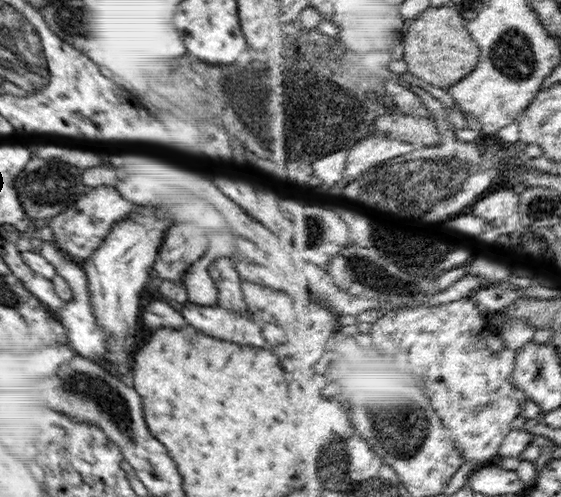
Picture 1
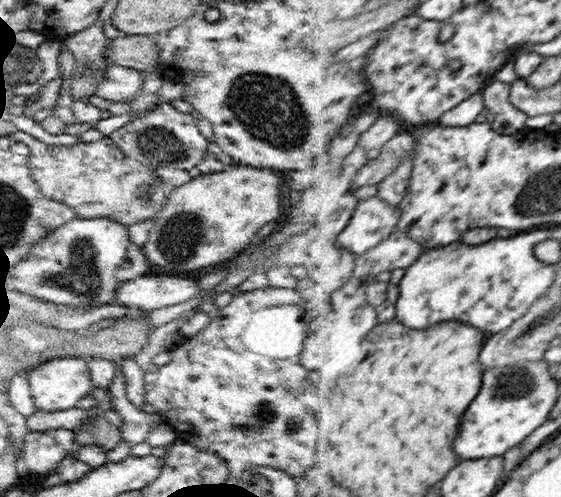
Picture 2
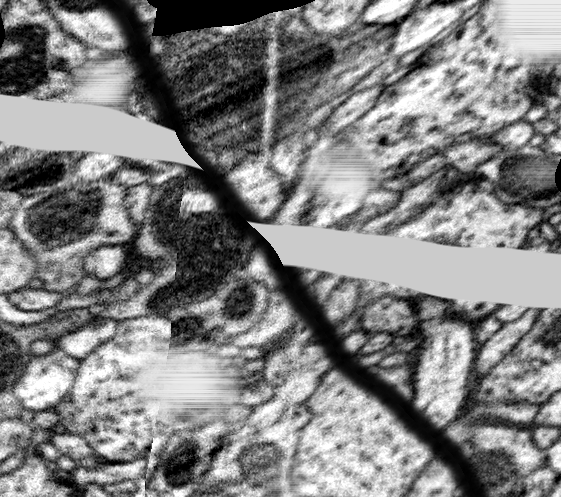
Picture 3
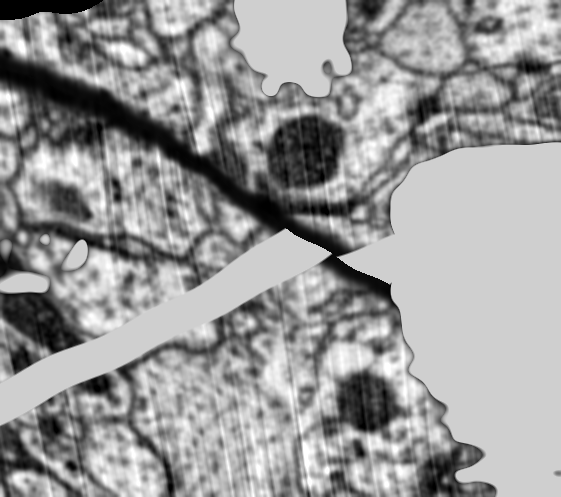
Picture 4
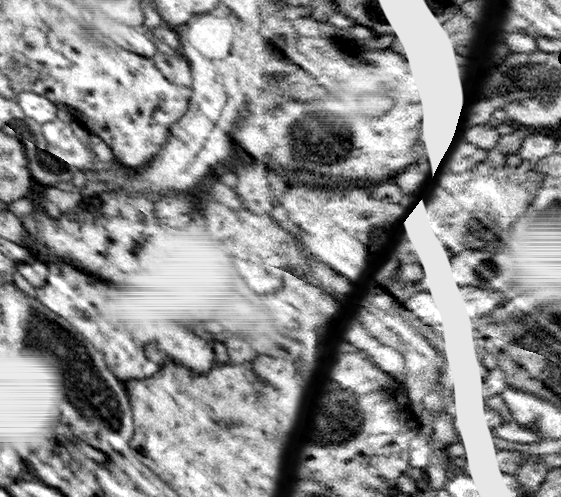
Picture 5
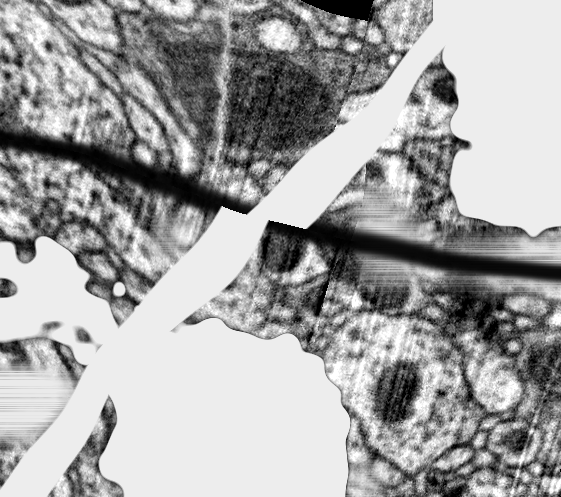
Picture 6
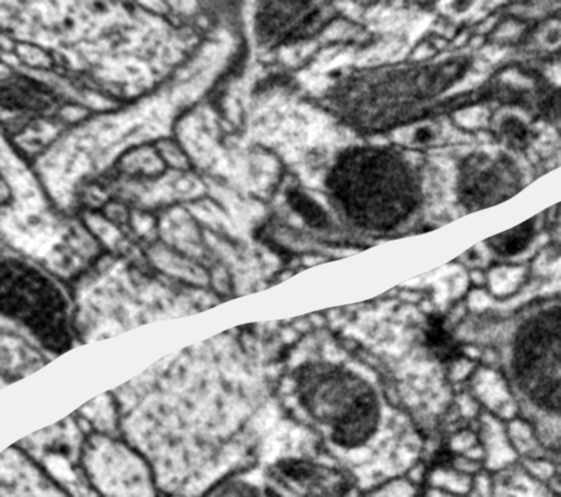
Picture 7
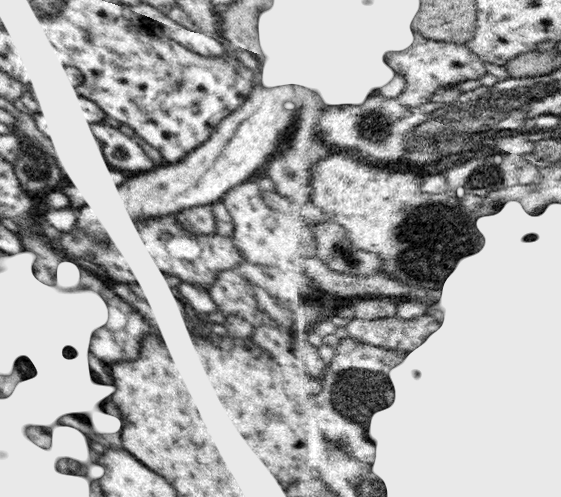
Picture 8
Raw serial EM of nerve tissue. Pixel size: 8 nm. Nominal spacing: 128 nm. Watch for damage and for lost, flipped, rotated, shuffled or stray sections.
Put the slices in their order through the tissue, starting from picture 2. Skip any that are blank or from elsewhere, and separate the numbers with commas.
2, 4, 5, 8, 7, 1, 3, 6

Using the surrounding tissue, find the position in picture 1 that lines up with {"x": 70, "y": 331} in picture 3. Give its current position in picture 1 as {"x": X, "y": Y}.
{"x": 527, "y": 310}

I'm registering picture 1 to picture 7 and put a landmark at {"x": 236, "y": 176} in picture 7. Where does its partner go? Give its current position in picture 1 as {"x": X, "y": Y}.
{"x": 288, "y": 239}

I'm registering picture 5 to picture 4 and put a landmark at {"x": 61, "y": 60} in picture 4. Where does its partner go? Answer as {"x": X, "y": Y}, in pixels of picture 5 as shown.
{"x": 72, "y": 39}

